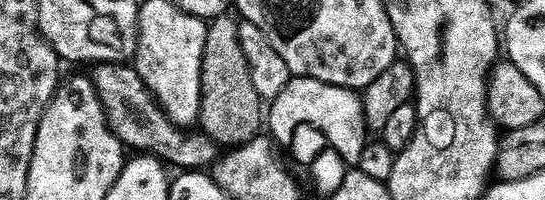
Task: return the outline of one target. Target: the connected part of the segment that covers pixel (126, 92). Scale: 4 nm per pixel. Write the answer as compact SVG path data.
M99 62L94 65L93 83L103 101L103 112L107 115L107 126L115 137L128 149L139 154L154 154L168 165L179 170L203 170L217 160L217 145L202 130L188 130L171 120L155 96L127 62Z

